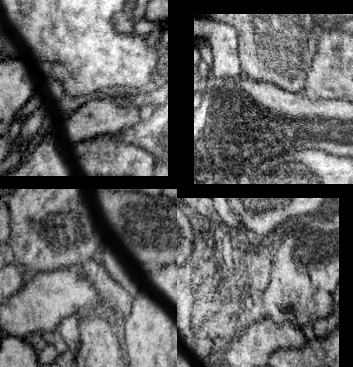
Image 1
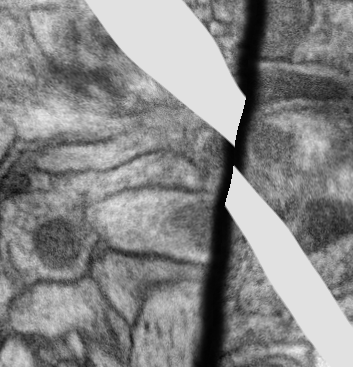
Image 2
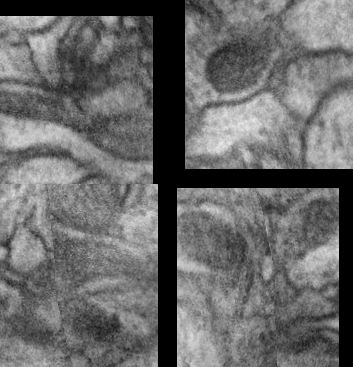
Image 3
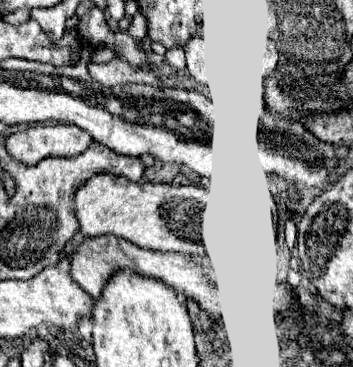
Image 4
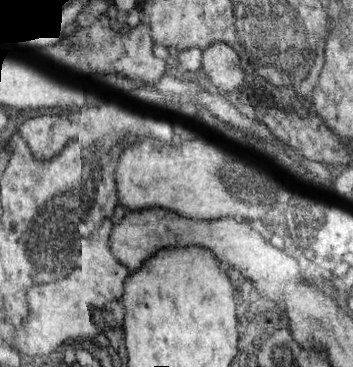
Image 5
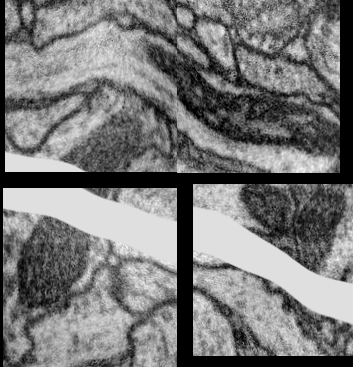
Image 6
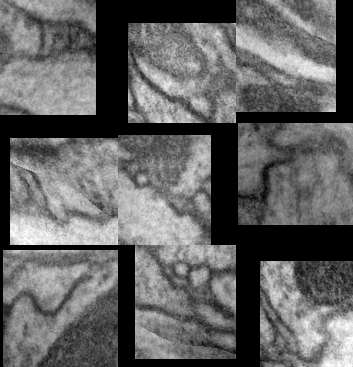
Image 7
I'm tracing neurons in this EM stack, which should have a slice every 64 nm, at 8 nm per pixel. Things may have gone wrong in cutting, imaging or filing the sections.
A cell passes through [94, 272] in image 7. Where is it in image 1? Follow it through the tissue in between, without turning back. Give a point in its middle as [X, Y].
[52, 230]

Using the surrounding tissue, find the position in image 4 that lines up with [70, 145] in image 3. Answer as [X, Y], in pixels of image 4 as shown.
[77, 114]

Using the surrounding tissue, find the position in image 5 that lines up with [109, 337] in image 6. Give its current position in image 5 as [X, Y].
[105, 286]

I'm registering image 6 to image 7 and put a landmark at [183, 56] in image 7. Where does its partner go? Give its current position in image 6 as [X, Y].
[281, 14]

